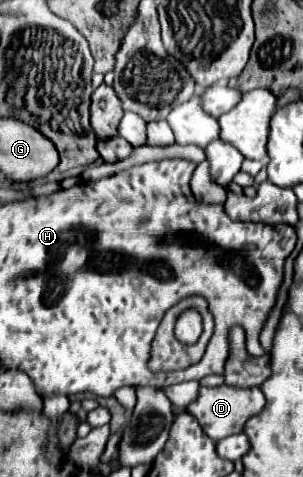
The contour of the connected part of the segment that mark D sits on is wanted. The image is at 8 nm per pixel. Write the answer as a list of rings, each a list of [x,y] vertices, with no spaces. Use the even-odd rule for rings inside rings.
[[[200,386],[200,398],[196,398],[196,402],[192,402],[192,406],[188,406],[188,412],[200,422],[202,430],[212,438],[212,440],[222,440],[226,436],[232,436],[236,432],[242,432],[244,422],[250,416],[260,414],[260,410],[264,408],[266,398],[262,394],[262,390],[256,386],[252,390],[238,390],[236,386],[216,386],[216,388],[206,388]]]

